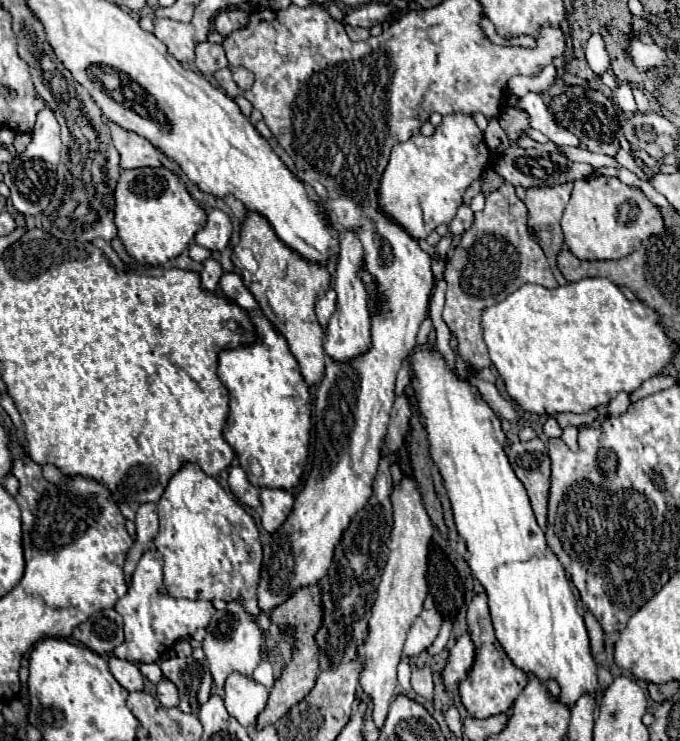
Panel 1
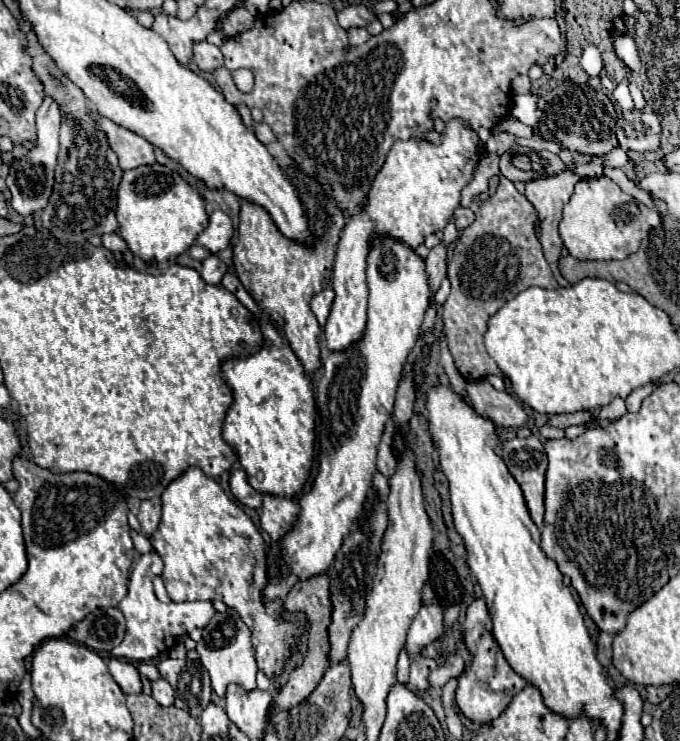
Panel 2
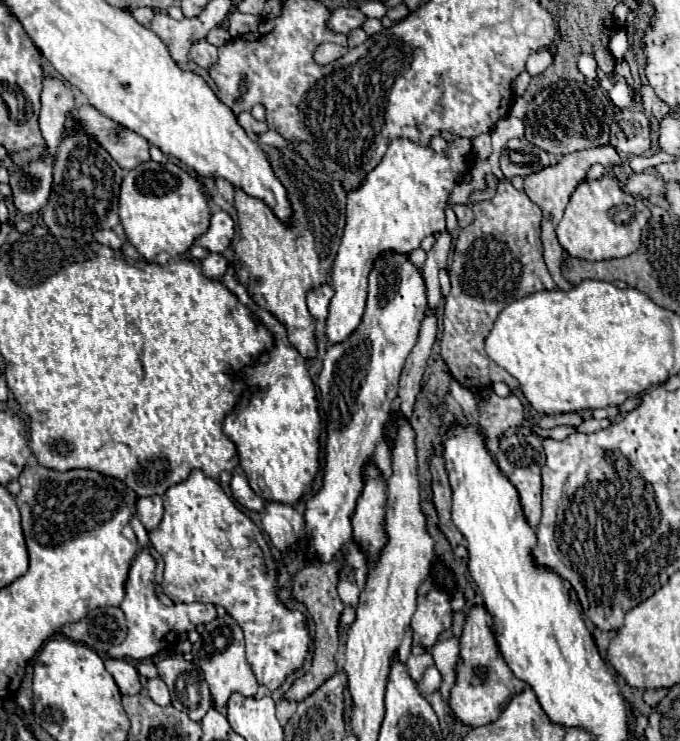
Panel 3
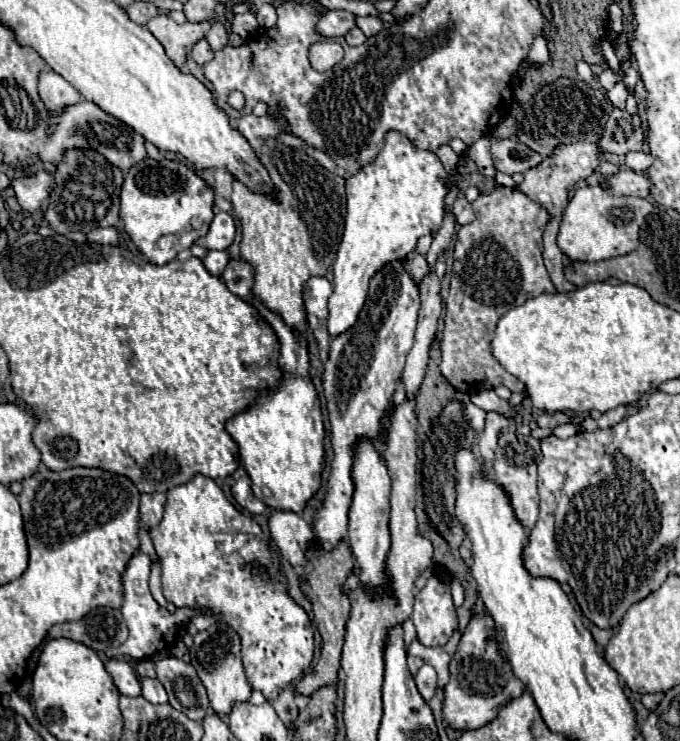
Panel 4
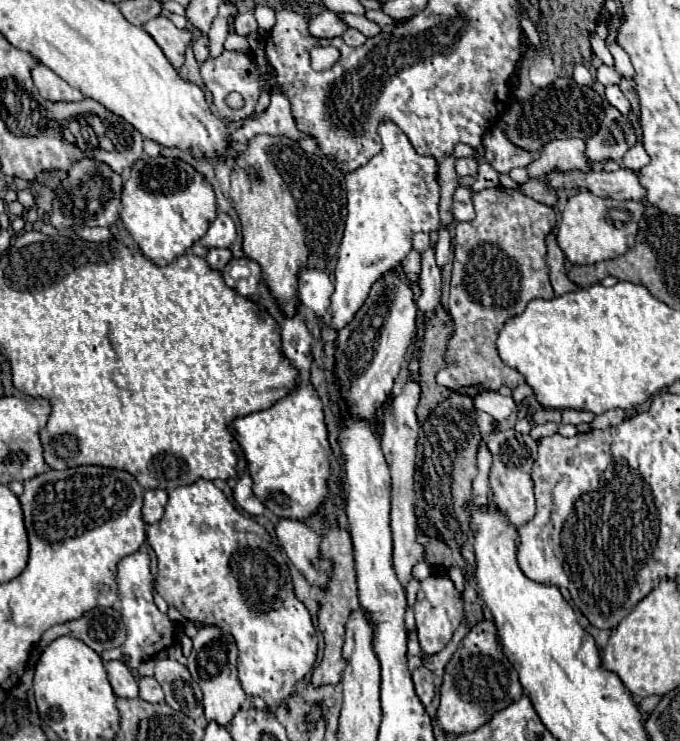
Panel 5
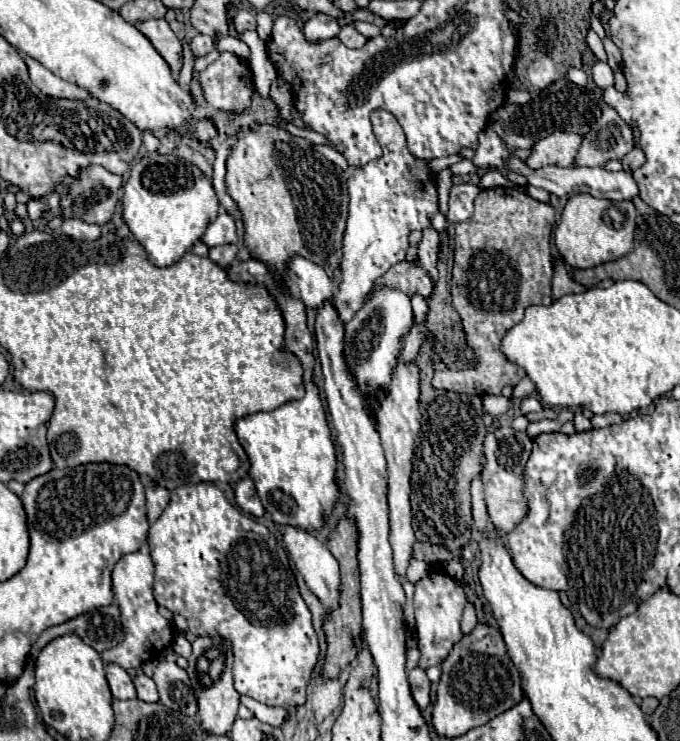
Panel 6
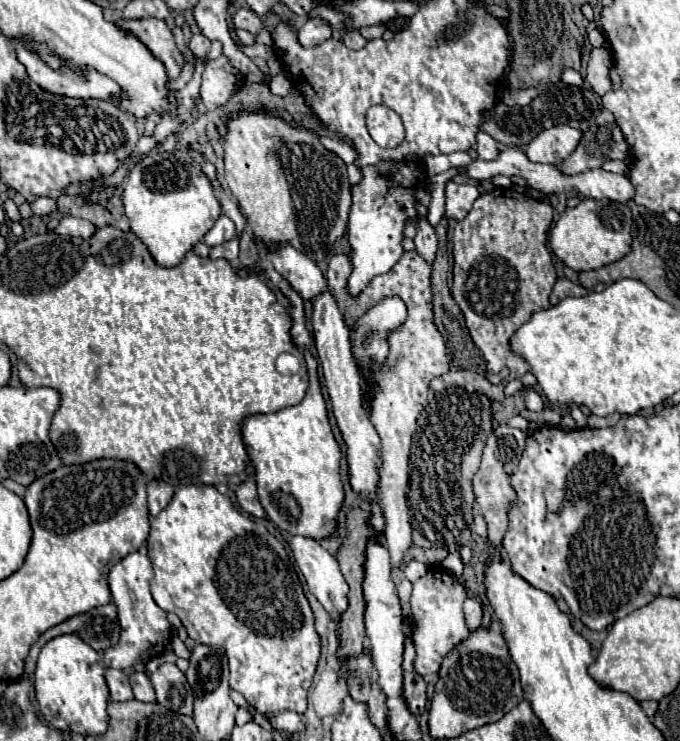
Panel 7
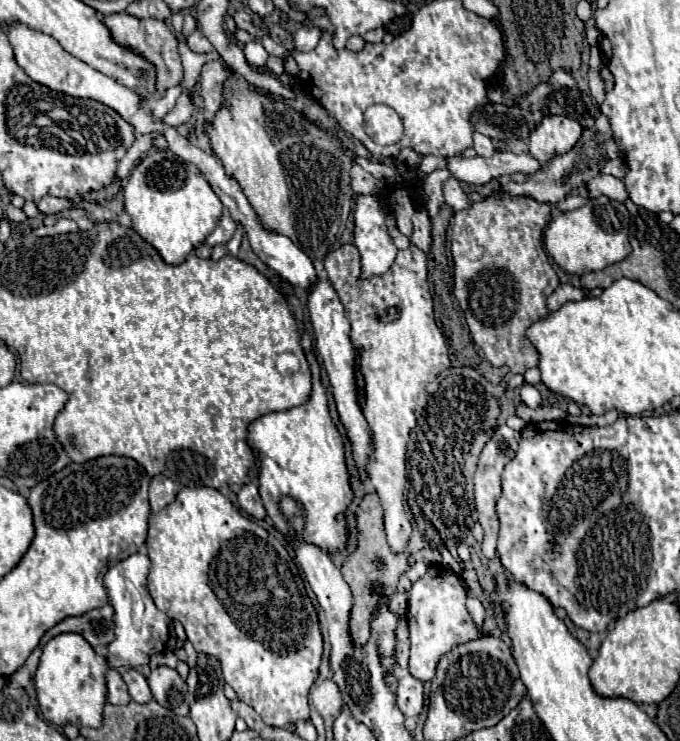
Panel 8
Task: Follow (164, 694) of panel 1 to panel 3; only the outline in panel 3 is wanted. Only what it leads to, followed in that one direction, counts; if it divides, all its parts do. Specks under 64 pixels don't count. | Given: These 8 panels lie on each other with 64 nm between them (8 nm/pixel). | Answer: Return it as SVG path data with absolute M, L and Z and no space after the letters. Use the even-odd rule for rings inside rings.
M160 678L148 680L148 696L158 704L158 706L168 706L170 704L170 690Z

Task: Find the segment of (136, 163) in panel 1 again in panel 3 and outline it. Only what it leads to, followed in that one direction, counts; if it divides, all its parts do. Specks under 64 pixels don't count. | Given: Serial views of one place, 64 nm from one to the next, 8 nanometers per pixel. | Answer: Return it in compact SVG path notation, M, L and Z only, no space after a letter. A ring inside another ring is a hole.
M80 106L76 110L76 120L80 122L84 132L96 136L98 144L102 144L110 152L110 156L120 164L122 170L132 170L138 164L150 160L150 144L146 142L146 138L102 116L94 106Z

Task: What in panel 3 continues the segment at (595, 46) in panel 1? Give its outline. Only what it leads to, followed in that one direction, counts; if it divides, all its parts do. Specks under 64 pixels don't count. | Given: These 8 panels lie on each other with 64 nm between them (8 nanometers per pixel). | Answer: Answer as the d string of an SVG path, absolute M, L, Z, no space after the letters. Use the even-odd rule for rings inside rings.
M584 52L584 54L580 56L578 68L580 68L580 72L586 76L586 80L594 80L594 78L596 78L596 68L598 68L598 64L596 64L596 58L594 58L590 52Z

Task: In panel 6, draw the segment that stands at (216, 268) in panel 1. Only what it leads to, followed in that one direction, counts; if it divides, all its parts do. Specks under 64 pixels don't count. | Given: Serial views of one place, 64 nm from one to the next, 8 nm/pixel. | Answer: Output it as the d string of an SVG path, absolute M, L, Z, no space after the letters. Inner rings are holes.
M226 244L226 246L216 246L210 250L208 256L214 264L218 264L220 268L228 268L228 264L232 264L232 260L236 258L236 246Z

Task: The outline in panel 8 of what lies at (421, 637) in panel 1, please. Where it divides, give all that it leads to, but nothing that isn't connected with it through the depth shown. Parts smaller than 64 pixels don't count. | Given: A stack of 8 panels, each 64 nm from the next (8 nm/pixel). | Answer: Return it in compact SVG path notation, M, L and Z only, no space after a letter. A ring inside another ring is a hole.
M430 566L426 574L412 584L408 600L408 626L410 626L410 674L422 682L430 682L436 674L438 660L468 640L480 636L466 610L466 588L462 580L448 570Z

